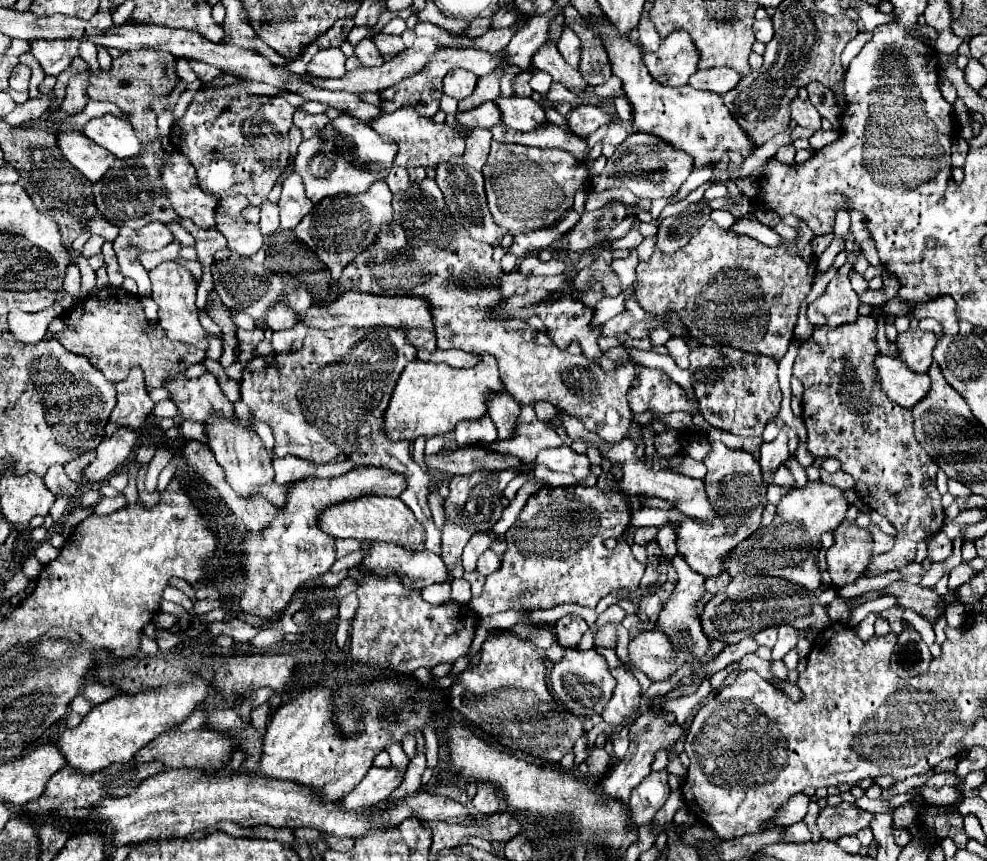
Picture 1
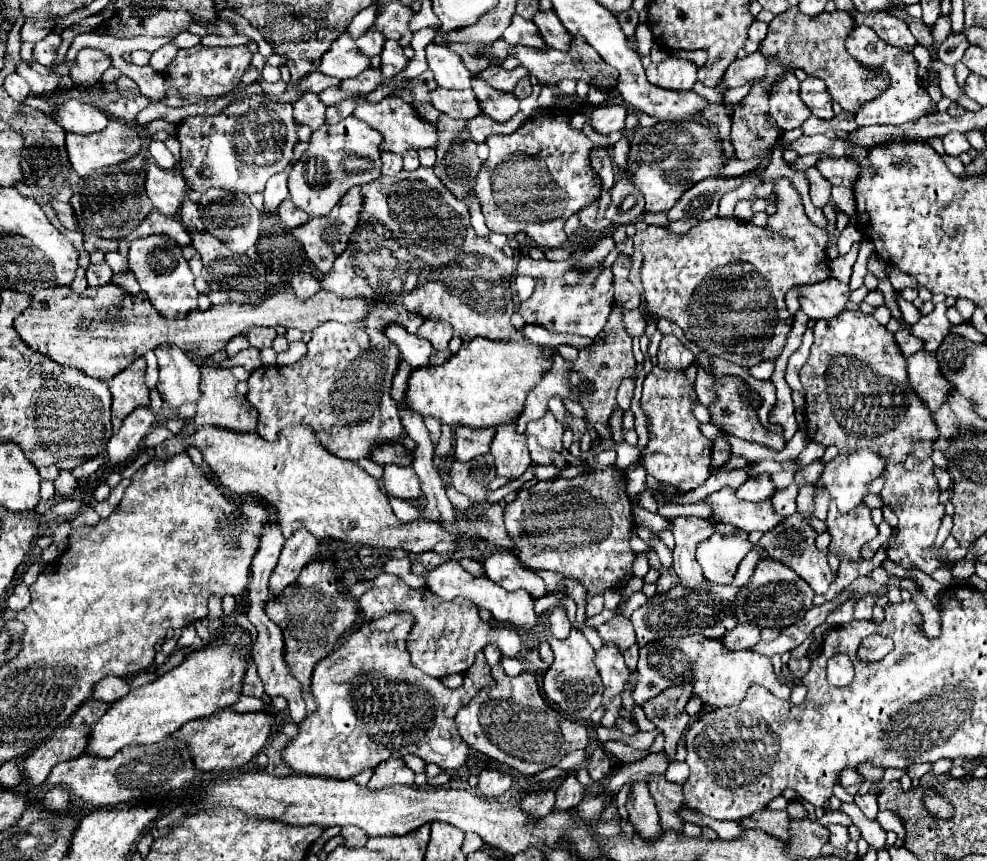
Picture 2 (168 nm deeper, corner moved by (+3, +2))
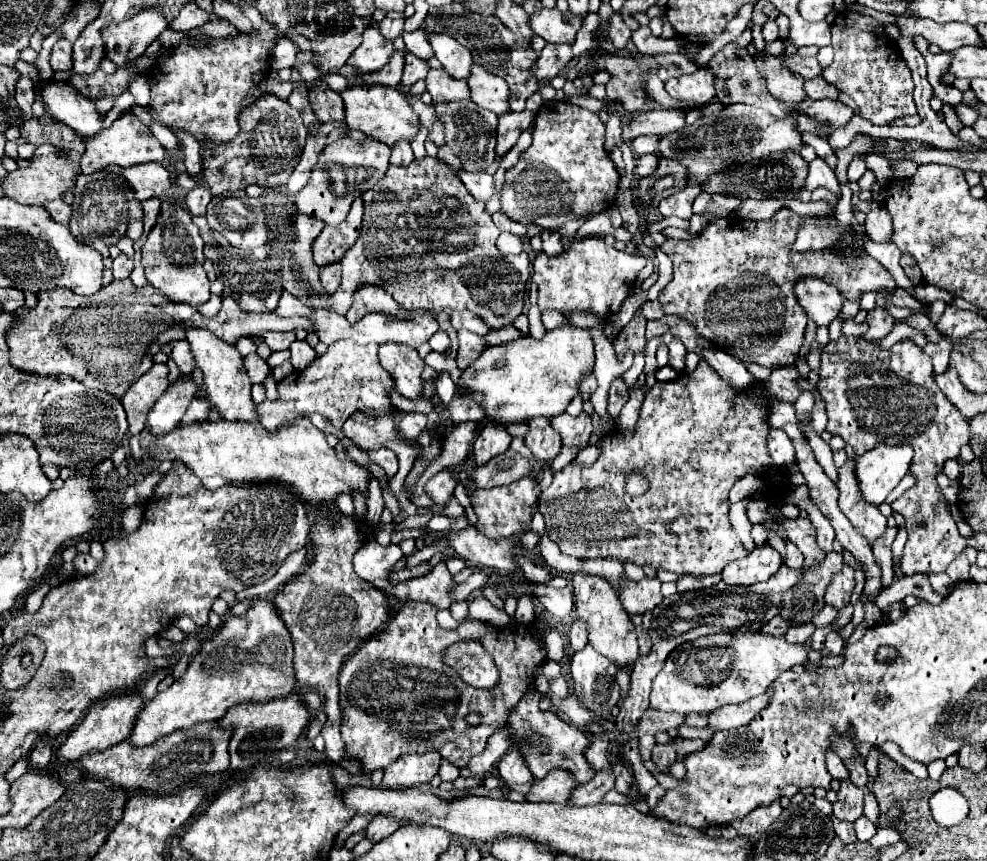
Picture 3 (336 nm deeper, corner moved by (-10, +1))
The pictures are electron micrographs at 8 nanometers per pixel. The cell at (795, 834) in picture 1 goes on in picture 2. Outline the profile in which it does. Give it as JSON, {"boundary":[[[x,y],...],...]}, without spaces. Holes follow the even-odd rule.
{"boundary":[[[763,809],[753,813],[747,819],[741,819],[741,825],[745,829],[761,829],[773,837],[781,840],[789,839],[789,815],[787,811],[771,811],[771,809]]]}

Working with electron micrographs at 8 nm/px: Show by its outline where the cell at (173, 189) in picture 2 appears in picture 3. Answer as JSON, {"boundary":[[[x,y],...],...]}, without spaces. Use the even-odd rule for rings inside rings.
{"boundary":[[[146,162],[146,164],[134,164],[130,168],[104,168],[106,172],[122,174],[126,184],[138,194],[138,200],[148,200],[152,196],[170,198],[174,200],[176,186],[168,178],[168,170],[160,162]]]}

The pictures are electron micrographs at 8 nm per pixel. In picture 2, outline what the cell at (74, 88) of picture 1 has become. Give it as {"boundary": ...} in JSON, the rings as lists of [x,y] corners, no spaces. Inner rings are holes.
{"boundary":[[[81,49],[77,53],[75,63],[71,65],[71,81],[75,85],[83,85],[83,87],[95,87],[97,81],[101,79],[101,75],[111,67],[109,59],[105,53],[97,51],[97,49]]]}

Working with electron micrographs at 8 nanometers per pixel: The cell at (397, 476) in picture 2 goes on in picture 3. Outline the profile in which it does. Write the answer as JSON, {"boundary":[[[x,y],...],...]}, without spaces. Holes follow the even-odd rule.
{"boundary":[[[442,470],[442,472],[438,472],[434,478],[428,480],[426,492],[428,492],[428,496],[434,500],[434,504],[444,506],[444,504],[452,498],[456,486],[458,486],[458,480],[454,478],[454,474],[450,474],[448,470]]]}

